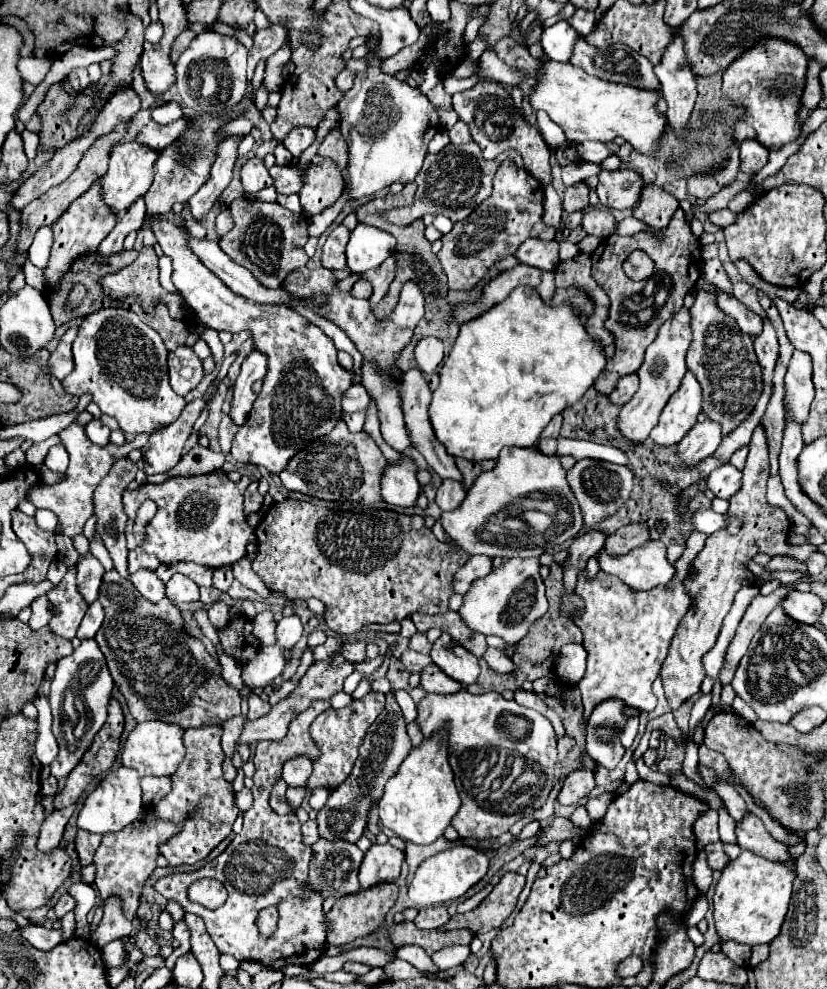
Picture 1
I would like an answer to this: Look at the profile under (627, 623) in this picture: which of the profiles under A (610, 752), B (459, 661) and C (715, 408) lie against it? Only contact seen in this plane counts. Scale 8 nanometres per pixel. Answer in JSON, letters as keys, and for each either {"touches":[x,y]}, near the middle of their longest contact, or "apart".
{"A":{"touches":[602,702]},"B":"apart","C":"apart"}

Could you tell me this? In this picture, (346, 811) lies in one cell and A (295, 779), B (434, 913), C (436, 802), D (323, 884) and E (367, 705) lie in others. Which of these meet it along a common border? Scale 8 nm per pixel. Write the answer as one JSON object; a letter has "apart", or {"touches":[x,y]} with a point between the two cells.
{"A":"apart","B":"apart","C":{"touches":[393,775]},"D":{"touches":[337,839]},"E":{"touches":[362,742]}}

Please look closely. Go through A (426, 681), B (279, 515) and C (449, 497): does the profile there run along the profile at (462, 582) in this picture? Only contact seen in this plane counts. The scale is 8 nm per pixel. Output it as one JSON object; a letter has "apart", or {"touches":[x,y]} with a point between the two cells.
{"A":"apart","B":{"touches":[455,573]},"C":"apart"}

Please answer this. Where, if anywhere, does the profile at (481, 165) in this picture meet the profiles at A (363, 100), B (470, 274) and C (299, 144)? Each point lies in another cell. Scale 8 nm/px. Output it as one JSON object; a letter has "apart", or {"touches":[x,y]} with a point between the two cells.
{"A":{"touches":[420,168]},"B":{"touches":[492,187]},"C":"apart"}

